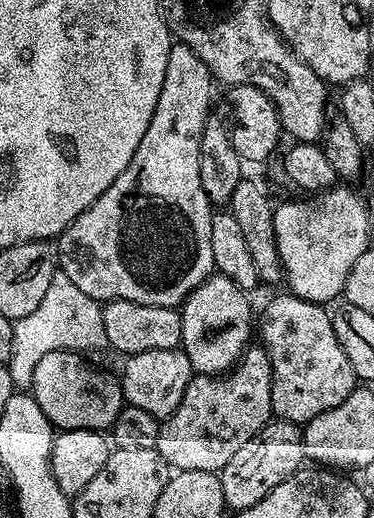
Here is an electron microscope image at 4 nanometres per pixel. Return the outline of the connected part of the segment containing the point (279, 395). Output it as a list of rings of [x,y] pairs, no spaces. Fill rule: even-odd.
[[[293,293],[285,294],[286,295],[278,295],[275,299],[268,300],[266,308],[262,311],[262,339],[260,339],[260,345],[268,353],[268,361],[272,365],[271,412],[273,412],[279,420],[305,425],[312,421],[314,417],[318,417],[320,413],[326,413],[328,410],[336,409],[338,405],[344,402],[345,398],[348,397],[349,394],[353,393],[356,388],[356,376],[352,369],[352,365],[348,362],[348,357],[344,357],[344,349],[340,349],[340,341],[336,341],[336,329],[334,328],[334,320],[331,312],[321,303],[313,303],[307,299],[301,299],[300,296]]]

